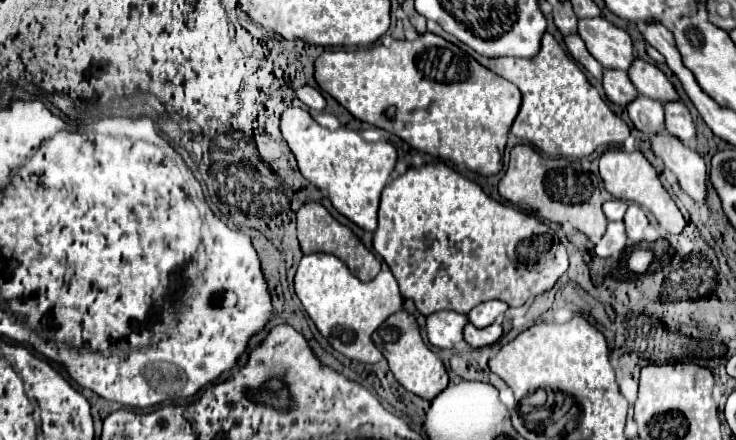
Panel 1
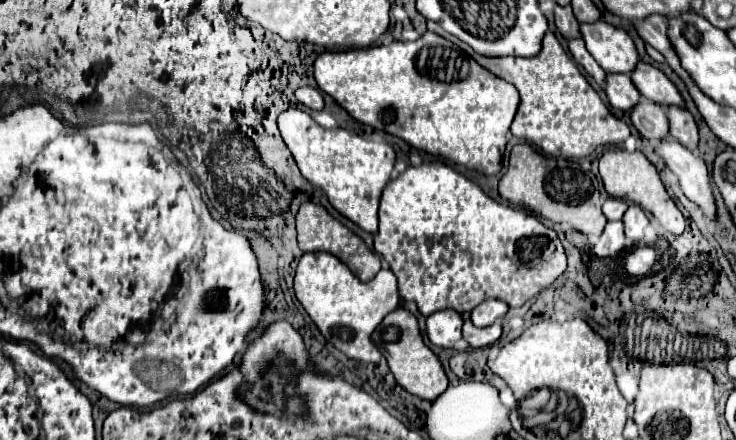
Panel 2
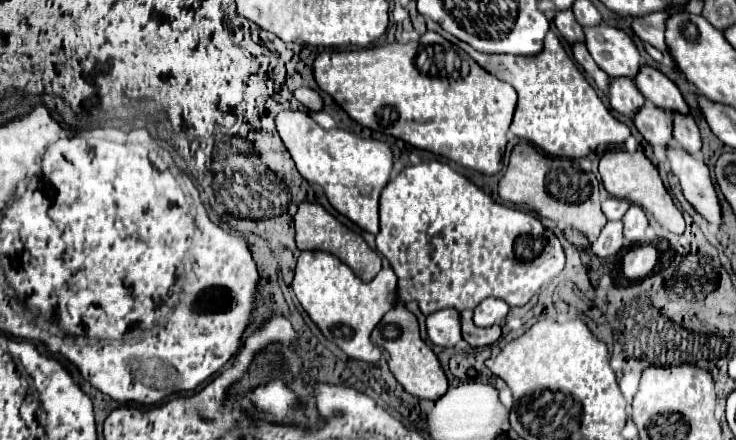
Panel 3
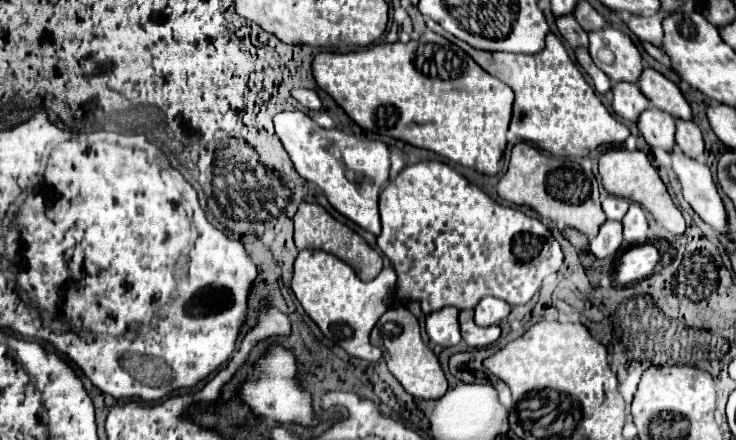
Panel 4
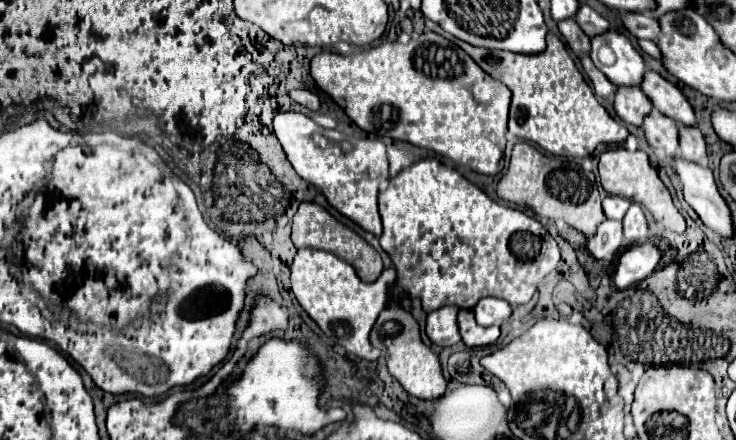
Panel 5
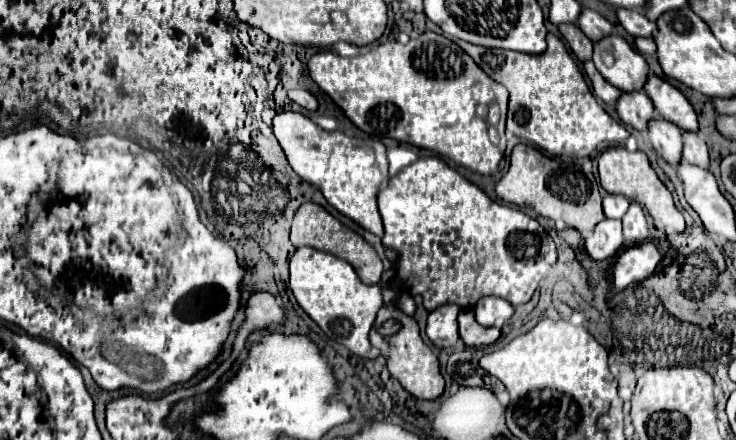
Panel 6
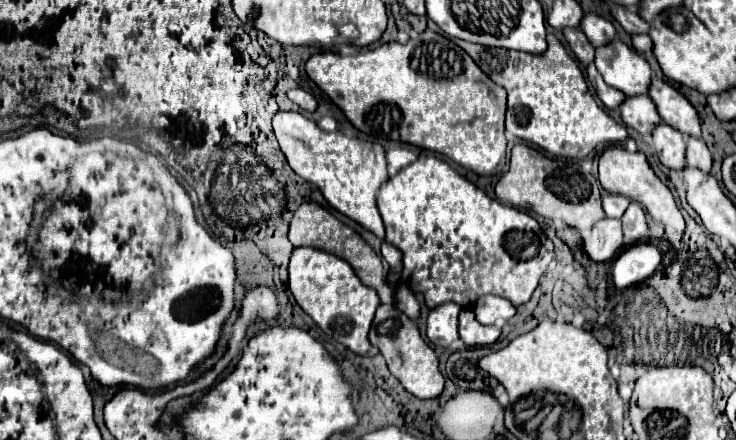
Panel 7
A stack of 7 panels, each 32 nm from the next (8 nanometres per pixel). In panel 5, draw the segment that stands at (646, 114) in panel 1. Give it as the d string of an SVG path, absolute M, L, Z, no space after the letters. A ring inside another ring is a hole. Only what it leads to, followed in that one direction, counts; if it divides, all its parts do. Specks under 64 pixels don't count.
M652 112L650 116L644 118L644 134L646 134L646 140L654 146L654 148L660 148L666 152L668 158L676 158L678 156L678 148L680 148L680 142L678 142L678 124L672 122L670 118L662 116L660 112Z

